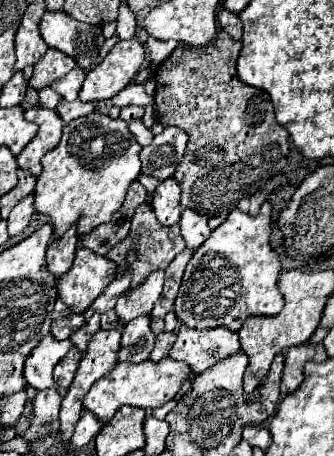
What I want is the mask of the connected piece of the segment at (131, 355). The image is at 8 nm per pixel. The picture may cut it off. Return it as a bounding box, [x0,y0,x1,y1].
[119,315,155,363]

